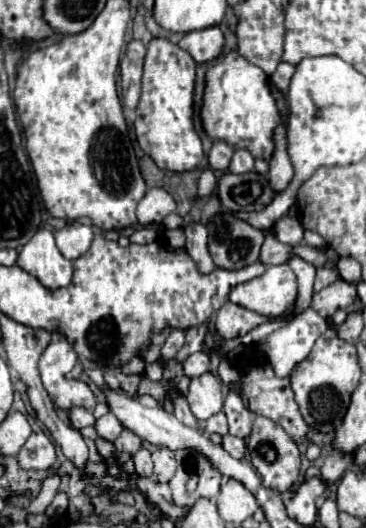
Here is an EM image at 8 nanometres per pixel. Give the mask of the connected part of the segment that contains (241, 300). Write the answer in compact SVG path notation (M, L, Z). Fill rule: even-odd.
M272 265L260 277L236 285L230 291L230 301L248 307L260 315L282 315L298 295L296 275L288 265Z

